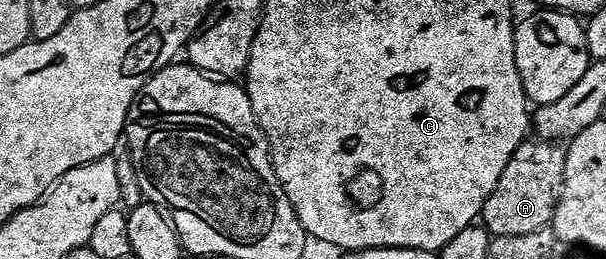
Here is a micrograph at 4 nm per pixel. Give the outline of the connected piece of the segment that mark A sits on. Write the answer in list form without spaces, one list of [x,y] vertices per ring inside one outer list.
[[[528,139],[509,159],[509,167],[497,179],[493,195],[485,199],[481,214],[482,228],[492,237],[505,235],[533,235],[533,231],[548,228],[554,222],[555,212],[563,194],[567,150],[553,141]]]

